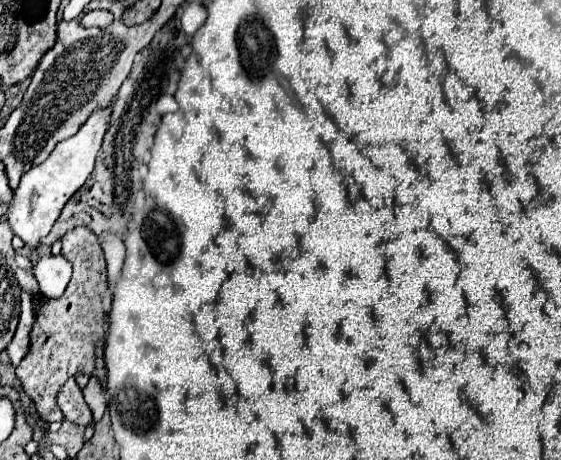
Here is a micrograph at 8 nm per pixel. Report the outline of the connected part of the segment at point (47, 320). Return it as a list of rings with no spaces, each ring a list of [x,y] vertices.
[[[75,227],[61,239],[63,255],[73,265],[73,277],[61,299],[49,301],[43,299],[37,311],[37,319],[31,331],[31,347],[27,357],[17,367],[17,377],[23,383],[25,393],[33,399],[37,413],[47,421],[63,421],[63,411],[57,405],[57,393],[67,383],[67,379],[79,373],[79,367],[85,367],[85,373],[91,375],[95,369],[95,347],[97,341],[105,337],[105,309],[103,293],[107,291],[107,263],[97,235],[89,227]]]

